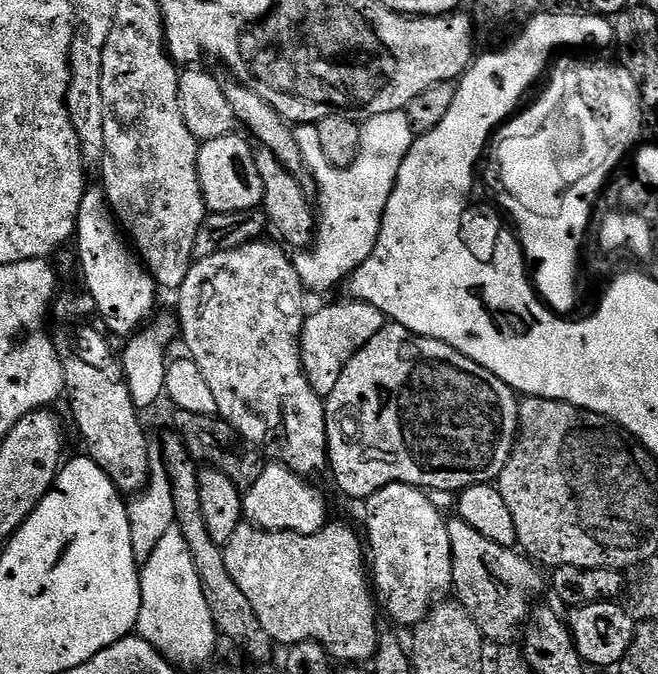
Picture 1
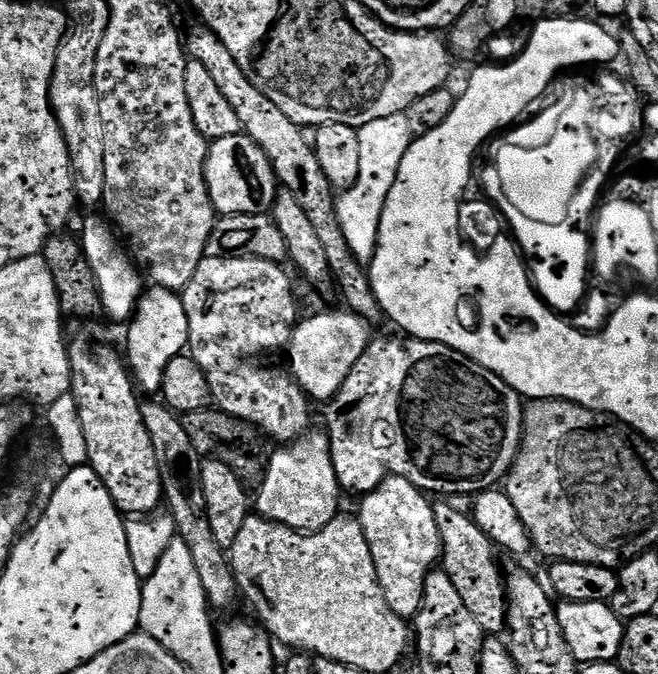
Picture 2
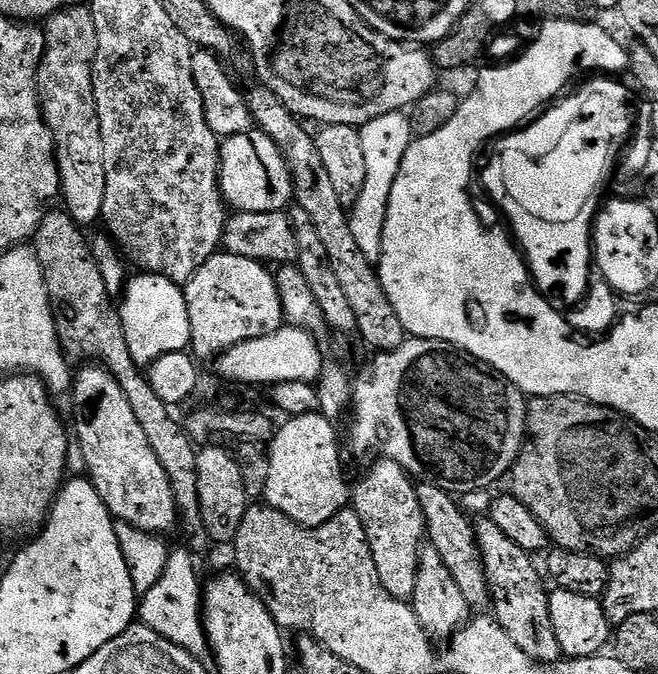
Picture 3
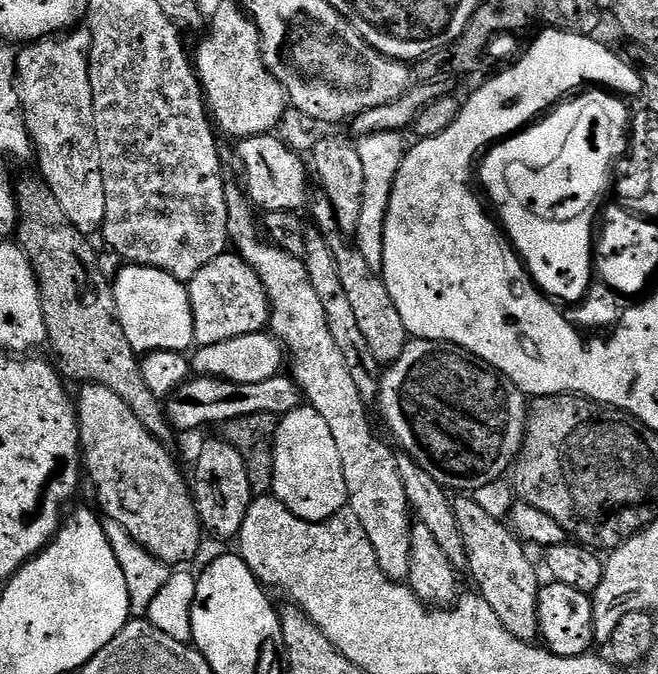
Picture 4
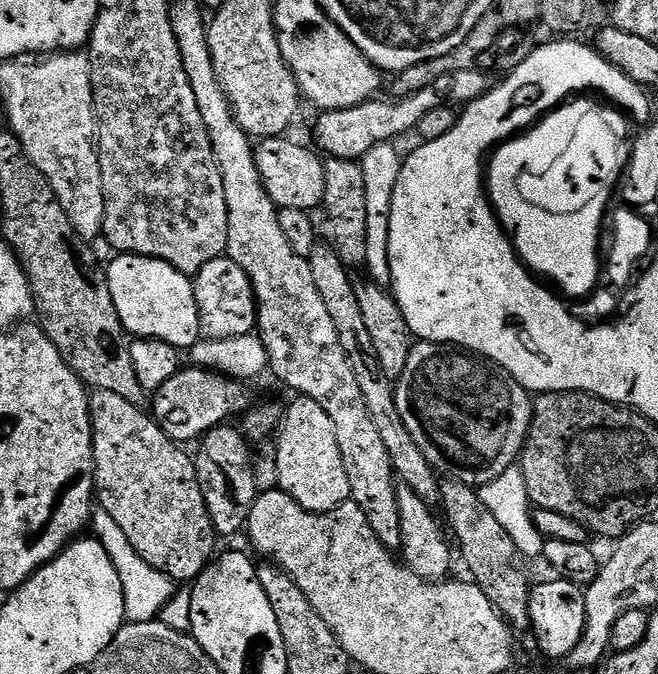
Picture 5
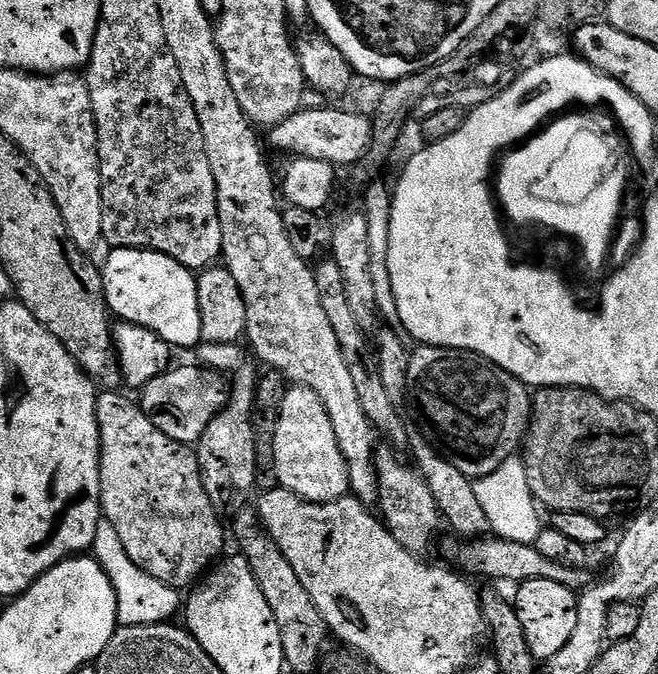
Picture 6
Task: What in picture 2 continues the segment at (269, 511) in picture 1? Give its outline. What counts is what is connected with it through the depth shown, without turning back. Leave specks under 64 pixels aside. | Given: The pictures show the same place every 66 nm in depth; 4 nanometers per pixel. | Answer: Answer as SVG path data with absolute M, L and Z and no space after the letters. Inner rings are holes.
M309 430L296 437L287 446L280 446L275 453L269 455L268 468L264 471L264 481L258 485L254 496L254 508L259 515L267 520L276 520L287 528L296 528L300 532L317 532L325 528L330 521L341 511L340 496L342 489L338 478L334 474L334 462L330 454L330 442L327 431Z

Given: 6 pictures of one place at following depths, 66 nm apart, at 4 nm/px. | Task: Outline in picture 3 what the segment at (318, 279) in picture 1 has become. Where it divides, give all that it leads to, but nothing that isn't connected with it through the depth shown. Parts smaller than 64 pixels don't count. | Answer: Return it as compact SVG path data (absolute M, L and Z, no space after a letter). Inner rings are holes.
M391 112L374 118L360 128L362 154L366 154L366 186L356 204L351 205L350 219L362 254L373 262L379 261L382 254L382 234L386 226L386 210L390 206L390 190L394 190L394 178L406 158L406 150L413 142L412 127L404 112Z

